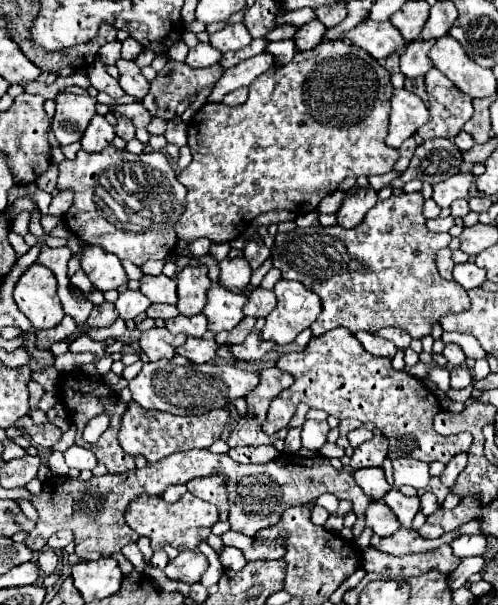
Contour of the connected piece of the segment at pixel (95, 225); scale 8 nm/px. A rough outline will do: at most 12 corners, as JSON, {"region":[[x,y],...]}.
{"region":[[164,152],[58,164],[78,240],[142,266],[186,204]]}

